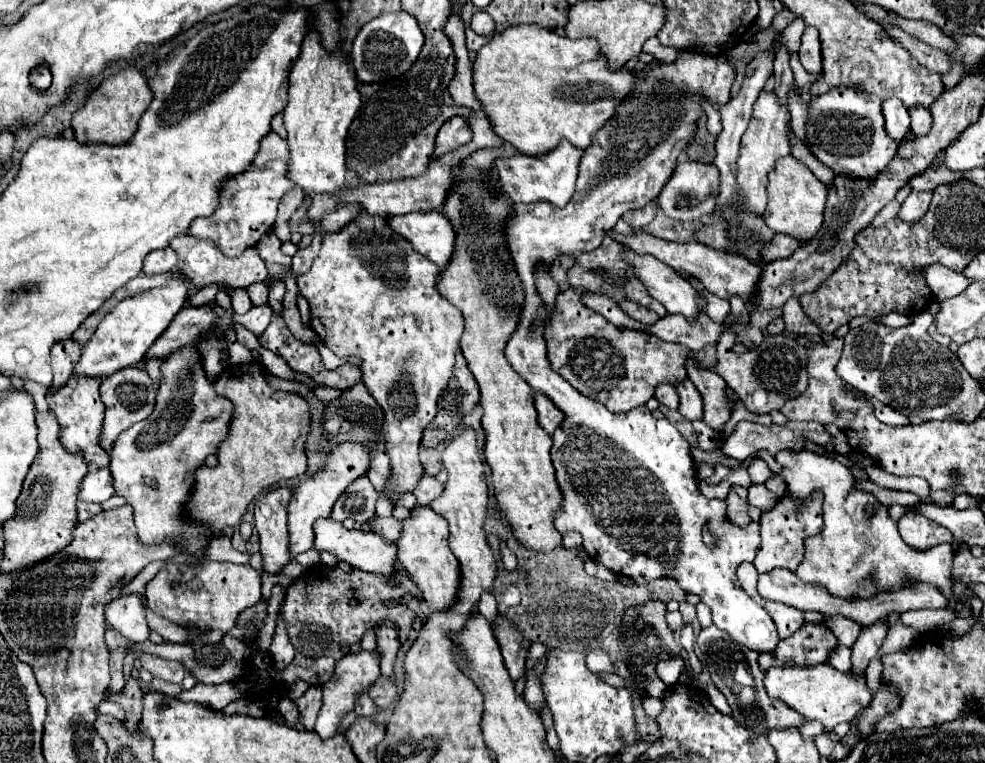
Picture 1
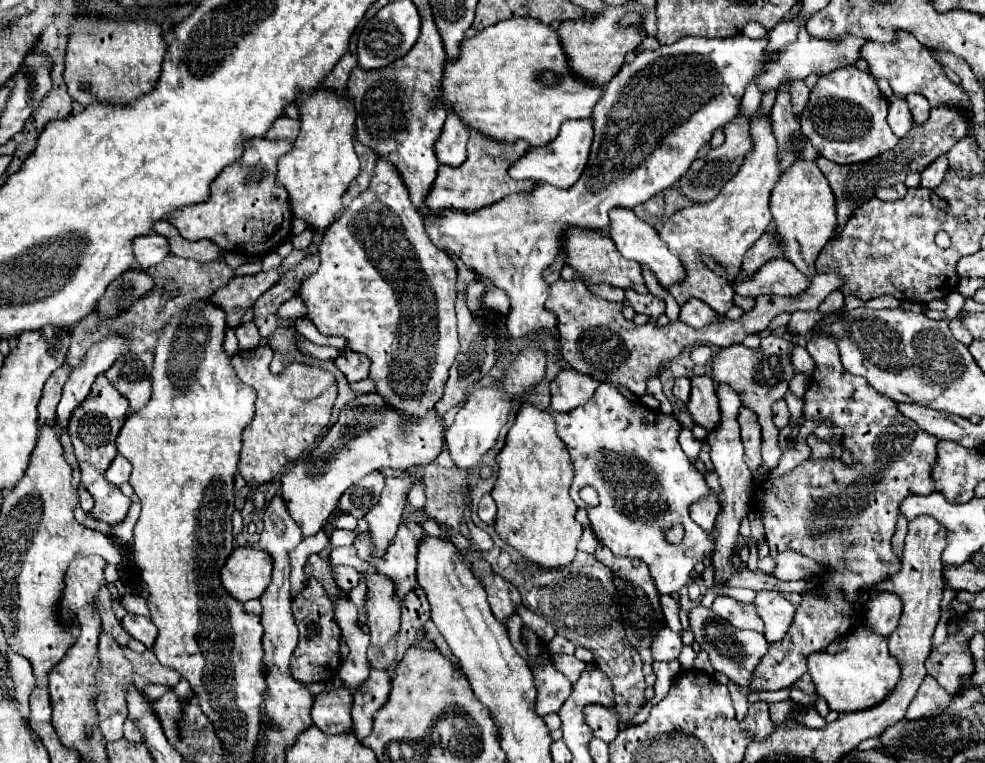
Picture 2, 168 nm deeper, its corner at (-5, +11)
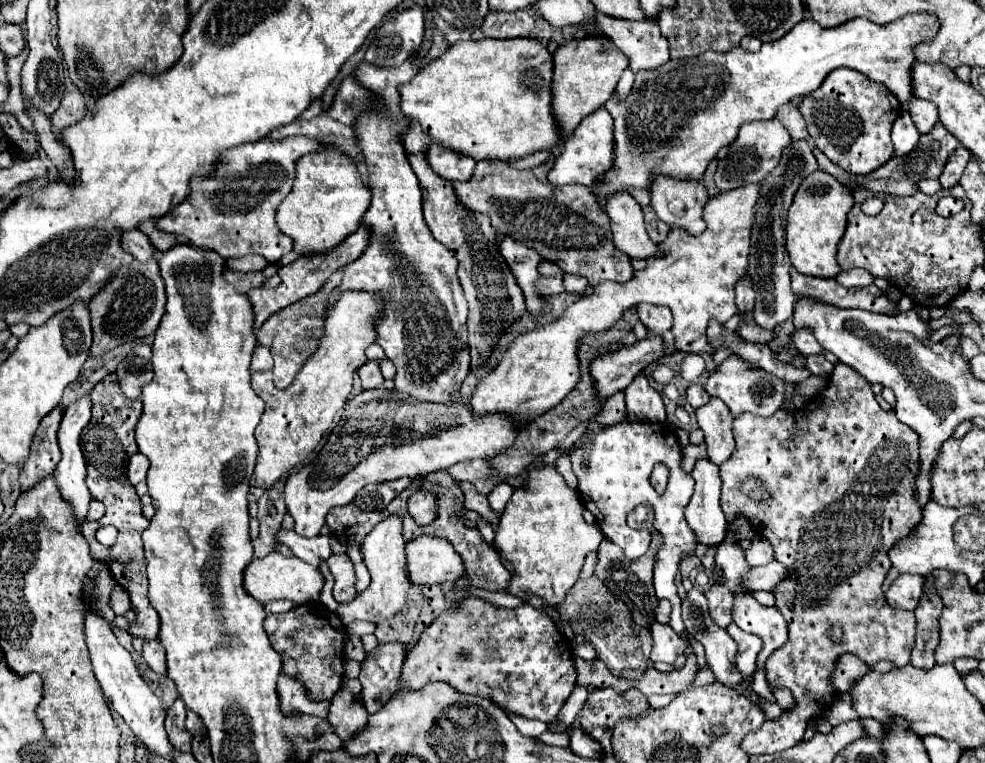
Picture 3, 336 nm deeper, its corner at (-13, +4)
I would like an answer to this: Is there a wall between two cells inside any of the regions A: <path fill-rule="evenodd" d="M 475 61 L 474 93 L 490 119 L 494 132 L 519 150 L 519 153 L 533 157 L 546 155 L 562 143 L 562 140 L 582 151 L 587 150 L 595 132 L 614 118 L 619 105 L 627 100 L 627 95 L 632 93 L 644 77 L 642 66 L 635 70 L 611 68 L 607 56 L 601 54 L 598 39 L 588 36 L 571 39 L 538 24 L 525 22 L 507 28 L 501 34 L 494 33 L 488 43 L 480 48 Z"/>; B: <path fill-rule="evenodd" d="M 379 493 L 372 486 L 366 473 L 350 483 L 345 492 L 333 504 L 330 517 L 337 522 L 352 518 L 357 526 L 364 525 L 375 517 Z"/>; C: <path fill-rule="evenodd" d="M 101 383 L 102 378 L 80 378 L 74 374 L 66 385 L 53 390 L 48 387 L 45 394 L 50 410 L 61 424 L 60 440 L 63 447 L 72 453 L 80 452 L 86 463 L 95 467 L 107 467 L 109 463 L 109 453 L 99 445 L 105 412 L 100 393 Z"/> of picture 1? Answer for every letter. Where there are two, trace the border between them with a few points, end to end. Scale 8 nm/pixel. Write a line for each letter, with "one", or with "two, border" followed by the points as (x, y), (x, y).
A: one
B: one
C: one

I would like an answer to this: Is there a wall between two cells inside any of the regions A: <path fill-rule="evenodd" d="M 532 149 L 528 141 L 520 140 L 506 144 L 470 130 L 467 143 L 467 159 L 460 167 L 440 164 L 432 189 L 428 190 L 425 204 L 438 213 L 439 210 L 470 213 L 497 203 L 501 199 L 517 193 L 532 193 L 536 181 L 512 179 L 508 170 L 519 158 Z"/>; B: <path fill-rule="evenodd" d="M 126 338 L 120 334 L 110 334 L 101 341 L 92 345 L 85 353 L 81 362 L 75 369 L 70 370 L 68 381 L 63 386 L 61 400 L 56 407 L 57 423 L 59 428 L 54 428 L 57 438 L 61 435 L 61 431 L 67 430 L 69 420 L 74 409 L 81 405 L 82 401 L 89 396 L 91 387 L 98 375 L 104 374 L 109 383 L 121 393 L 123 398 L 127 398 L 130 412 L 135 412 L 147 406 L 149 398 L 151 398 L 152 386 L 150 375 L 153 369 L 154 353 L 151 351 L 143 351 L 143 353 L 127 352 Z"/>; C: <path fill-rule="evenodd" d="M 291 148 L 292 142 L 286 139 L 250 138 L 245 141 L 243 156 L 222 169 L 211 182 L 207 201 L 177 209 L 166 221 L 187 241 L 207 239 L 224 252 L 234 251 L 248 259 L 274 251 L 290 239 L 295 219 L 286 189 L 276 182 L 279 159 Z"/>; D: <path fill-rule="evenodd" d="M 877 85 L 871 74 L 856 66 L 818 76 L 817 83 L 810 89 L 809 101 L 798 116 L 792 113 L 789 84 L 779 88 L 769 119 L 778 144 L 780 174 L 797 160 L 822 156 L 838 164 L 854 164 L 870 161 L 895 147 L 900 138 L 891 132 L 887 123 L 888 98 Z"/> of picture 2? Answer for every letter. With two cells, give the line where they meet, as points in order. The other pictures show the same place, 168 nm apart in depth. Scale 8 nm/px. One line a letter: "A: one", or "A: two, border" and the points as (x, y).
A: one
B: two, border (126, 351), (114, 362), (103, 373)
C: one
D: two, border (798, 116), (800, 130), (818, 155)

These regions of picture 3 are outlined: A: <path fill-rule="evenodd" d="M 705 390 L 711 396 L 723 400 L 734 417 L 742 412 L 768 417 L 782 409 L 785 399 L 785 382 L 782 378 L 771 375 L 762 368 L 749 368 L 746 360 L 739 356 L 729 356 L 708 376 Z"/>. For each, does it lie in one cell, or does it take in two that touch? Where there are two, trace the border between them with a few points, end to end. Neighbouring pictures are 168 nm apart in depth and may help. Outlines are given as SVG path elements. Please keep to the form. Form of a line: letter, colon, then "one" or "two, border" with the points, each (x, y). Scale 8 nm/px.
A: one

